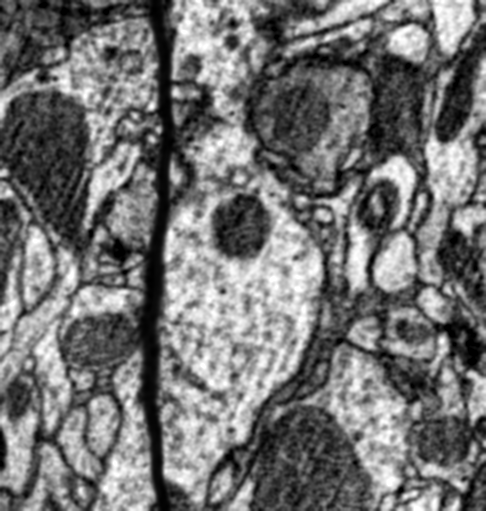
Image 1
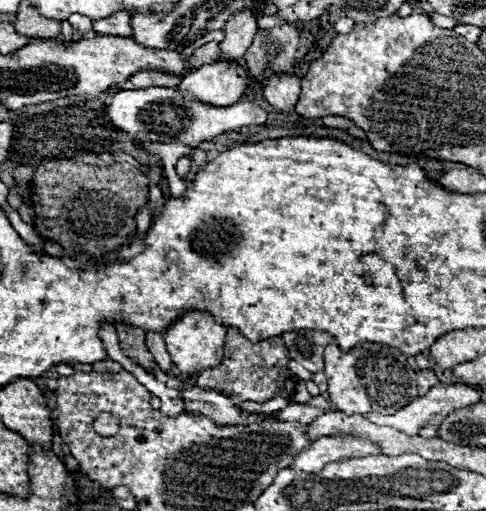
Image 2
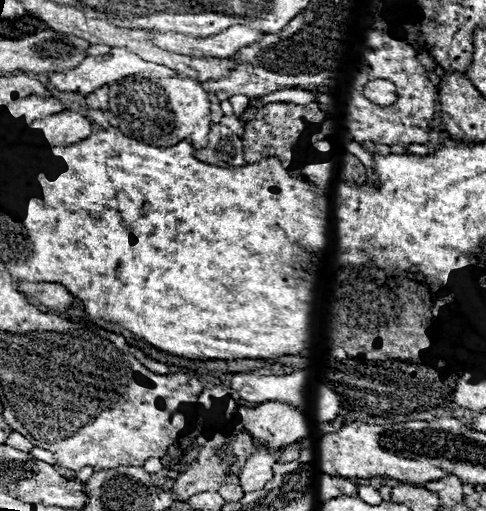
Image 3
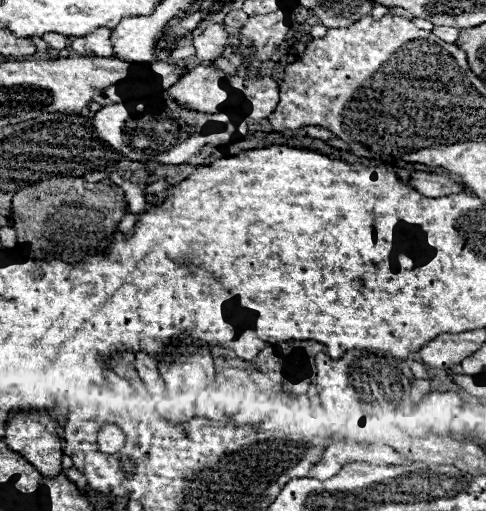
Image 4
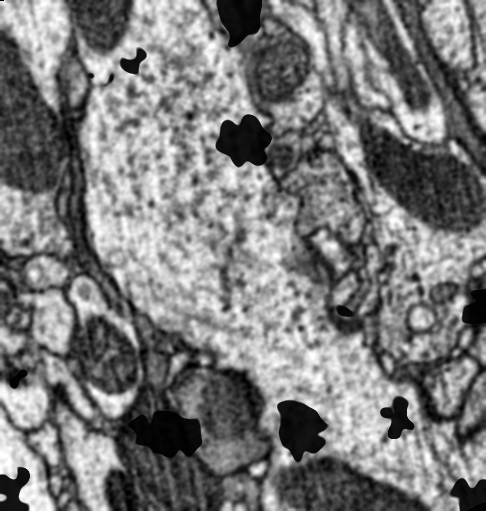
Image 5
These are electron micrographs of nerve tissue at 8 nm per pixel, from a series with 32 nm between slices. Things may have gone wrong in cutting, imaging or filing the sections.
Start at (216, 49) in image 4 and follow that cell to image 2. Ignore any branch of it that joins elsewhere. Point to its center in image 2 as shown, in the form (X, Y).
(240, 30)

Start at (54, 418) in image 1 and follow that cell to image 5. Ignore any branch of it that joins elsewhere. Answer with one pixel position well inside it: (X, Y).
(435, 213)

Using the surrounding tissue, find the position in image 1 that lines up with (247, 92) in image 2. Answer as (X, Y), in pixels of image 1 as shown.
(379, 297)

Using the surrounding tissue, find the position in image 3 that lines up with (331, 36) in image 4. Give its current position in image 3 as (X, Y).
(140, 459)

